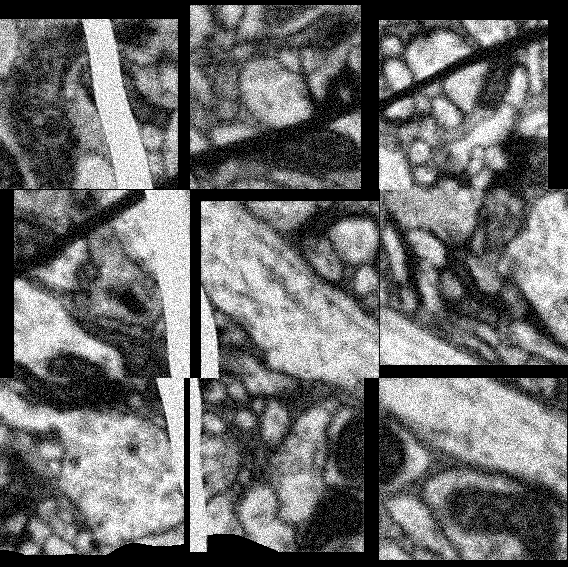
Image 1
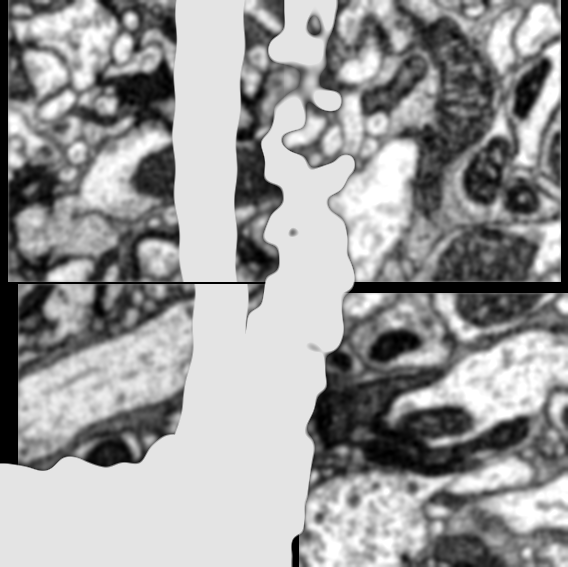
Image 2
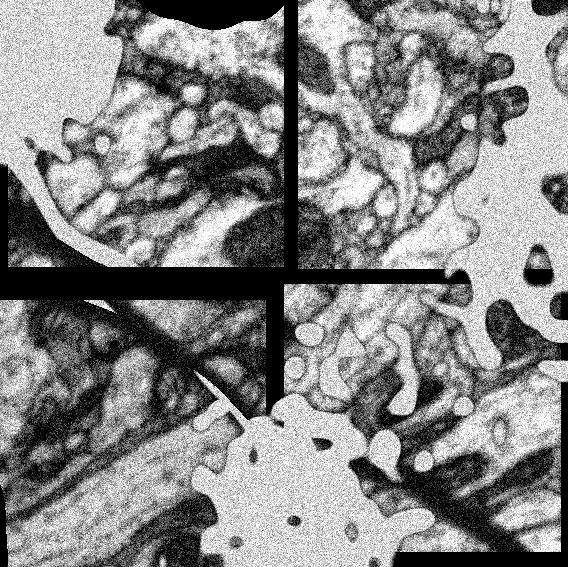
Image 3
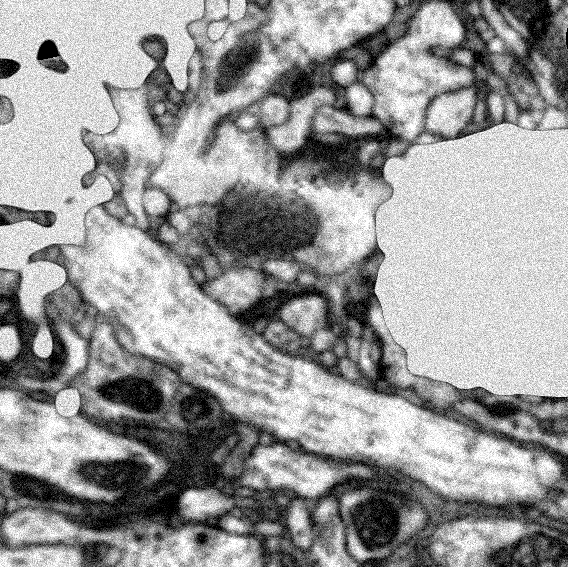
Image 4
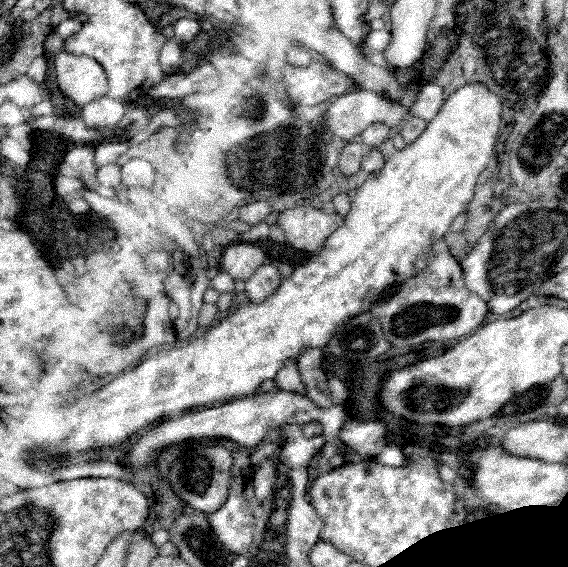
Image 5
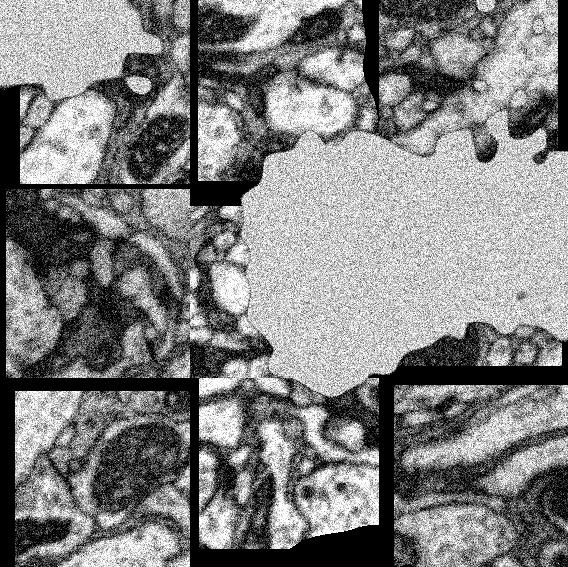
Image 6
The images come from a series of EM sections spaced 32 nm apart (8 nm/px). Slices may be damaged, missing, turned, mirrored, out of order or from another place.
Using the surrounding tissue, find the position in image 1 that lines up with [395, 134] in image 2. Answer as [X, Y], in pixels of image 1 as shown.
[100, 147]

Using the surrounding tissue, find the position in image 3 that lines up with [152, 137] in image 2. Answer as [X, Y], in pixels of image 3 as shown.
[237, 206]

